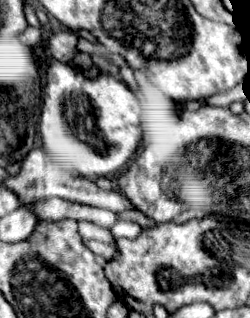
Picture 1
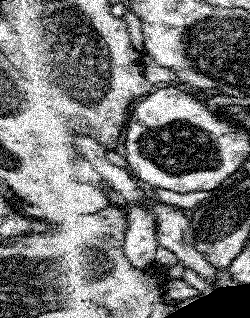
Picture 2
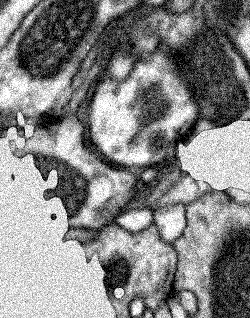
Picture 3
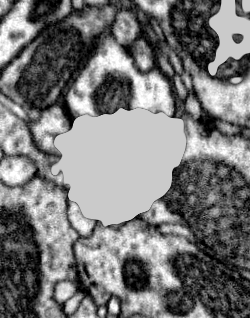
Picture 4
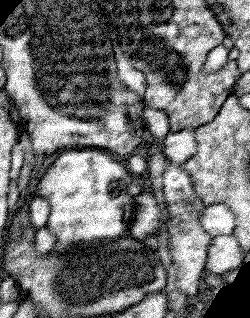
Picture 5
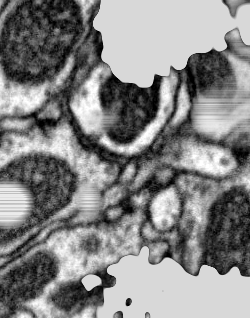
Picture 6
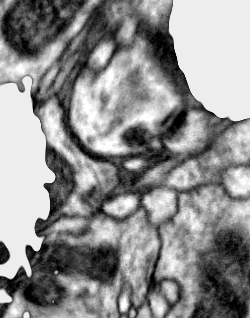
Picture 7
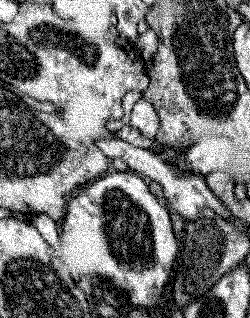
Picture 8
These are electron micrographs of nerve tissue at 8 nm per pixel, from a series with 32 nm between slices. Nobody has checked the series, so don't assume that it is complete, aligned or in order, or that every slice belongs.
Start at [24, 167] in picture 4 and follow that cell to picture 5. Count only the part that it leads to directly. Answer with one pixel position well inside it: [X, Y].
[219, 220]

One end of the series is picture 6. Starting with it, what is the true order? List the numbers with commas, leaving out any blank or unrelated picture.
6, 2, 8, 1, 4, 3, 7, 5

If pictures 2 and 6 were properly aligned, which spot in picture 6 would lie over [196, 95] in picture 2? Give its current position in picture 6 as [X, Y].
[80, 72]

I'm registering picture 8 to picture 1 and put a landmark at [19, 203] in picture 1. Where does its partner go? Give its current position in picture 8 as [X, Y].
[202, 175]

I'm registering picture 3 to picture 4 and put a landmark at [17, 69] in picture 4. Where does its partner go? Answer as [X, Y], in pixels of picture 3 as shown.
[249, 85]

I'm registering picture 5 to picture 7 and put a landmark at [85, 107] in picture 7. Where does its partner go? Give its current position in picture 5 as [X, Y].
[64, 177]

